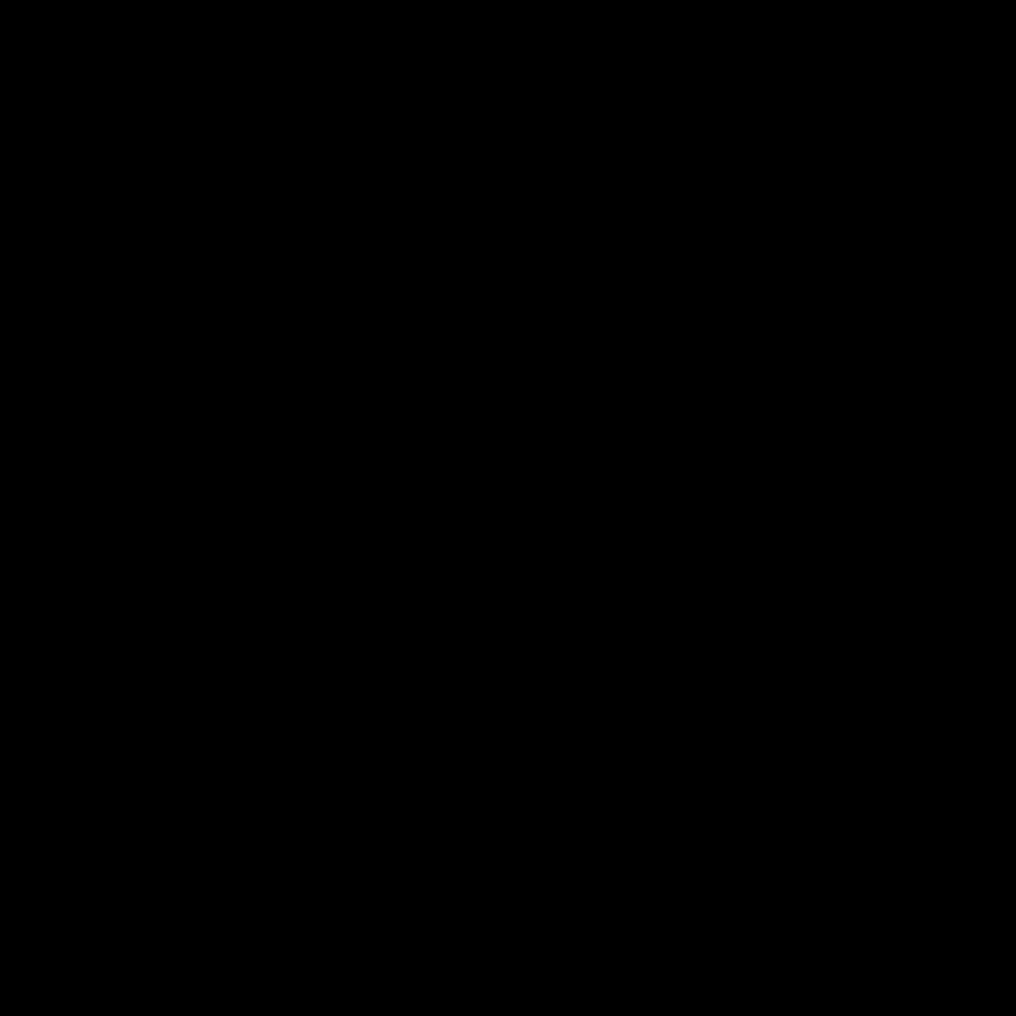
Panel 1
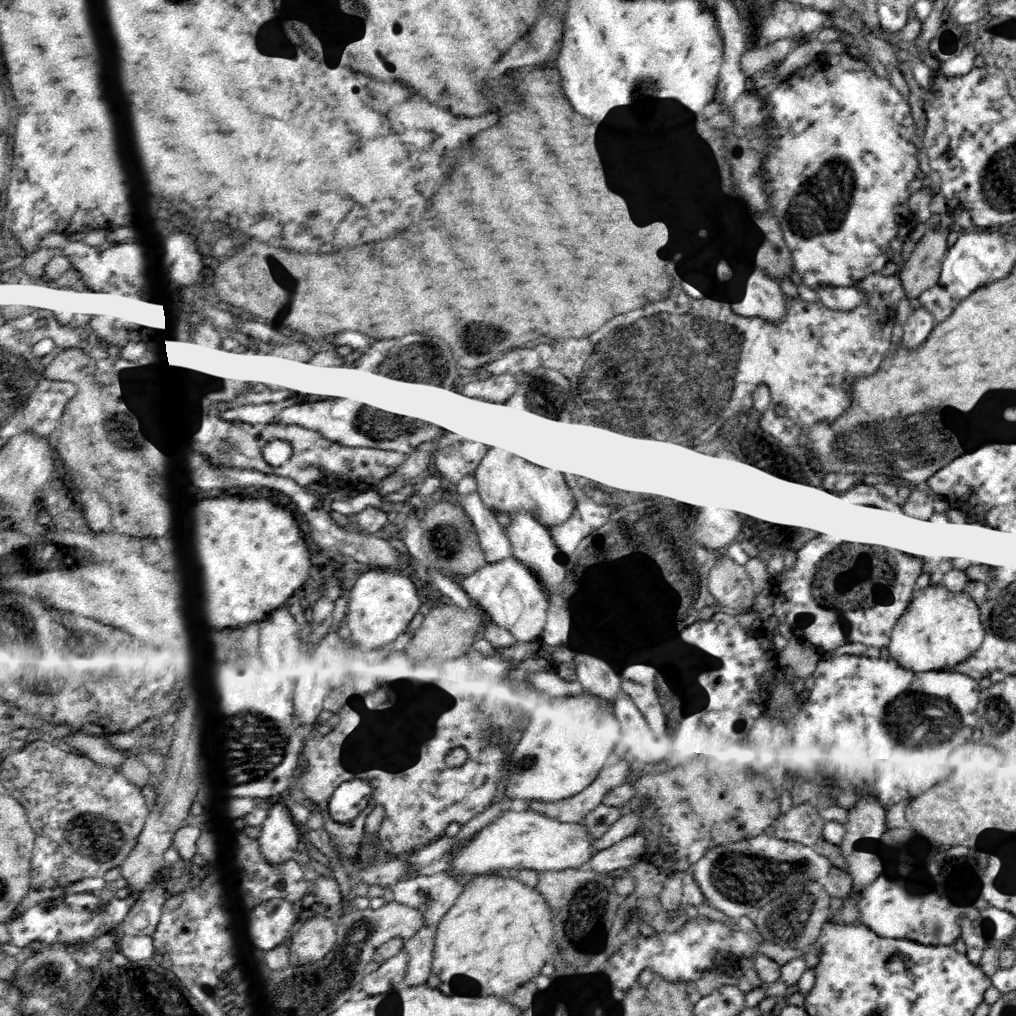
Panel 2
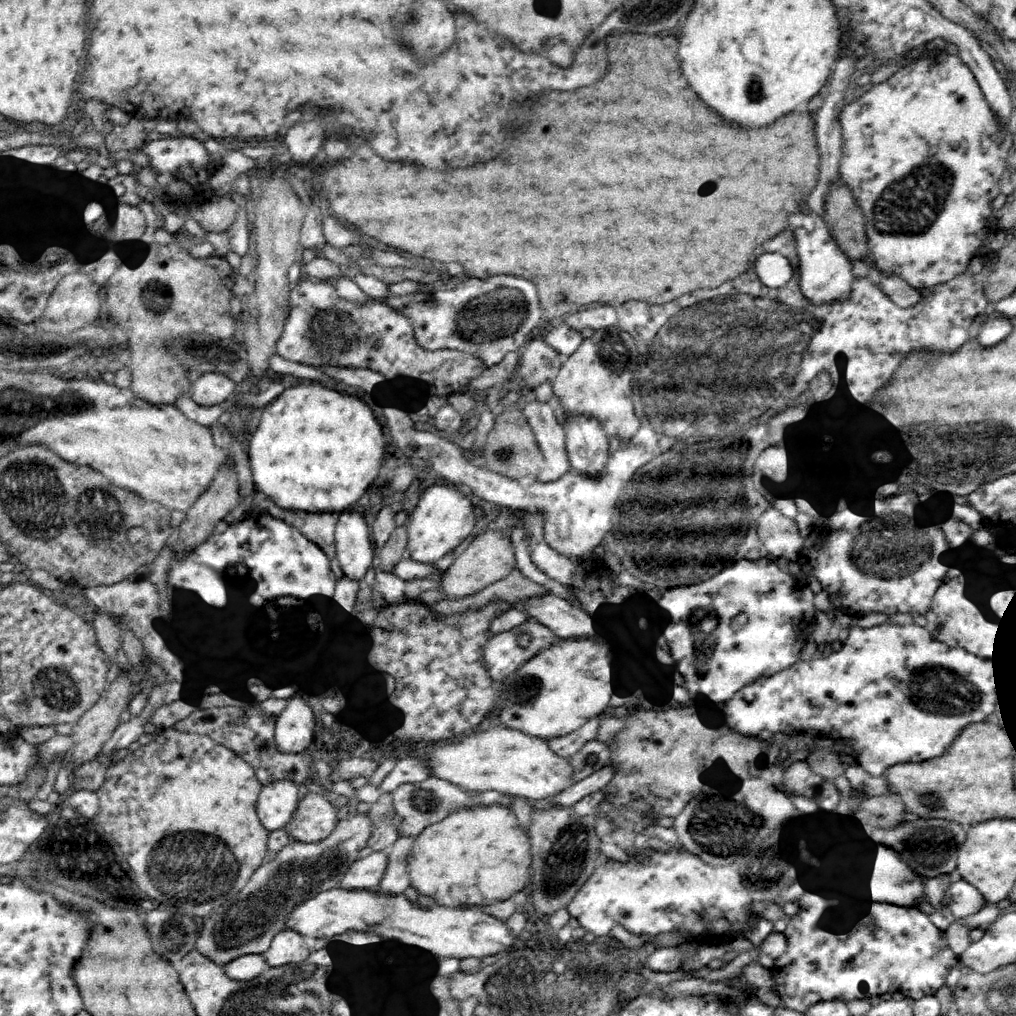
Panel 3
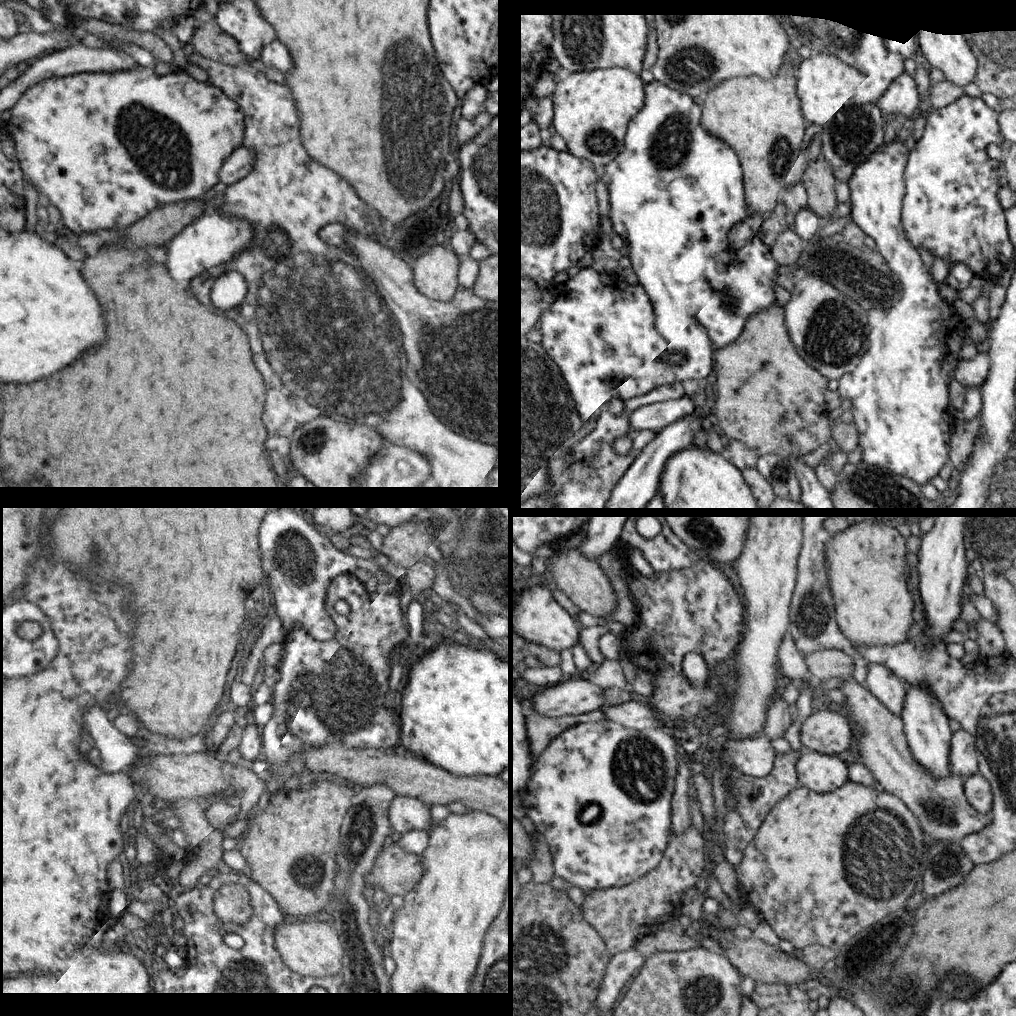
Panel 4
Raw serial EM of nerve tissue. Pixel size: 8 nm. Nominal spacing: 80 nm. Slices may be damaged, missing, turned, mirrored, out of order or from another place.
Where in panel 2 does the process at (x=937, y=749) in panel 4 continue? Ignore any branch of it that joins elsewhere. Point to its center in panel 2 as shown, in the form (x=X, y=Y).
(x=417, y=1014)

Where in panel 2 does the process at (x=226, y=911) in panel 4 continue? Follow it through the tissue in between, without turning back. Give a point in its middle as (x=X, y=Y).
(x=123, y=437)

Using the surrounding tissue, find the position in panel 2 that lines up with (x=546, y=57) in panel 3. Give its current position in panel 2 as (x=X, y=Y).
(x=433, y=108)

